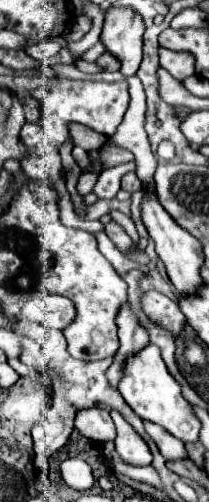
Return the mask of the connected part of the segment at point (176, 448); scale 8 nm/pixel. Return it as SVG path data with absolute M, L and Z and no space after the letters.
M143 420L143 426L145 426L145 432L155 440L155 444L159 446L159 452L163 454L165 460L175 460L175 458L183 458L187 456L185 452L185 444L181 440L177 440L175 436L167 434L161 426L155 426L153 422L147 422Z

